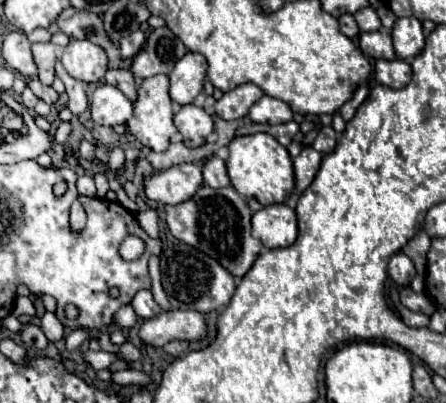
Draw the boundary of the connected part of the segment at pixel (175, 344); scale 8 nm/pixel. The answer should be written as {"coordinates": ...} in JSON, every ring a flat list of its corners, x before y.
{"coordinates":[[170,341,170,343,164,345,164,351,166,351,168,355,178,357,178,355,182,355,182,353,188,351,188,341]]}

